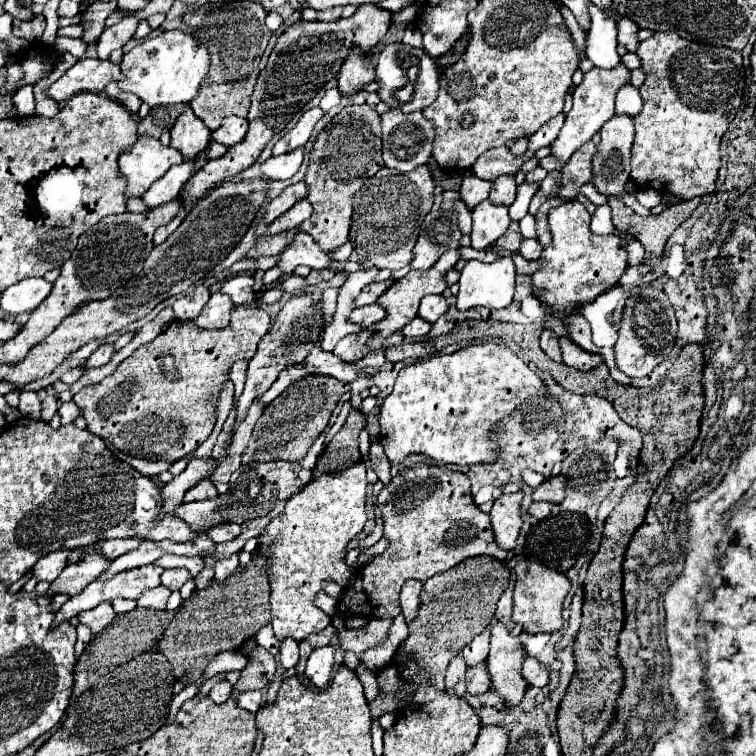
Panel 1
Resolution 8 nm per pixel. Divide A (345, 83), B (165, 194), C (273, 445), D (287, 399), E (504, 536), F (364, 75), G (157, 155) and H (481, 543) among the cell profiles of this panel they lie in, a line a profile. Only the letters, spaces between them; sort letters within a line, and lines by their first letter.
A F
B
C D
E
G
H

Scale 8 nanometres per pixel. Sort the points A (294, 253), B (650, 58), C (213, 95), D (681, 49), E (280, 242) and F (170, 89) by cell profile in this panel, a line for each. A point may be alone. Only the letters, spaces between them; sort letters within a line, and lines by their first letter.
A
B D
C
E
F

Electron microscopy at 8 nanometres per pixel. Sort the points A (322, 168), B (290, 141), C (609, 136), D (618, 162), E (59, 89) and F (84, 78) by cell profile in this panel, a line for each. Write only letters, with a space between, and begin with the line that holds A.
A
B
C D
E F

